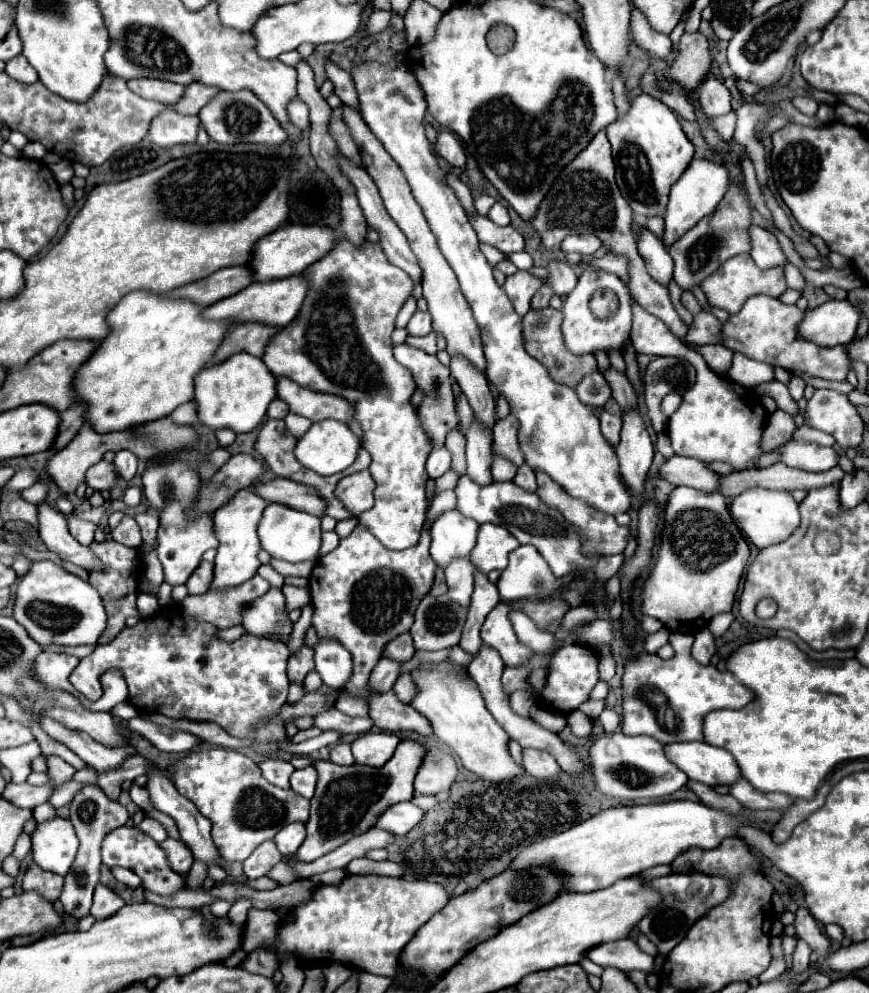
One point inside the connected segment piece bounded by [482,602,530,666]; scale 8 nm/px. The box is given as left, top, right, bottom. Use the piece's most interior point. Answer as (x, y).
(496, 631)

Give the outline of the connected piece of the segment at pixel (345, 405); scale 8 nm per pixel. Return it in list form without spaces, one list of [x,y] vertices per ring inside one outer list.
[[[276,378],[276,380],[278,380],[276,382],[278,398],[286,400],[286,404],[294,414],[310,418],[312,422],[322,422],[328,418],[348,422],[352,418],[354,408],[344,398],[302,388],[290,378]]]

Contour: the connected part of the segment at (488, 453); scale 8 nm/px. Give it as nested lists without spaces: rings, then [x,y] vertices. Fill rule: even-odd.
[[[474,420],[472,426],[464,432],[466,436],[466,474],[474,478],[476,484],[488,486],[492,482],[490,462],[492,462],[492,434],[486,434],[482,426]]]

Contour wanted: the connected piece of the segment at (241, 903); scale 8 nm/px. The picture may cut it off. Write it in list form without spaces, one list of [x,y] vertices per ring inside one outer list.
[[[238,900],[232,904],[230,912],[228,912],[228,920],[232,924],[242,924],[246,920],[246,912],[250,910],[250,902],[248,900]]]

